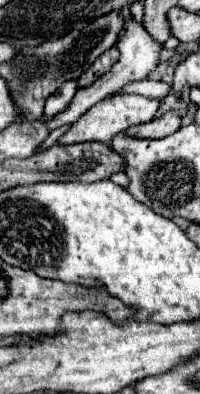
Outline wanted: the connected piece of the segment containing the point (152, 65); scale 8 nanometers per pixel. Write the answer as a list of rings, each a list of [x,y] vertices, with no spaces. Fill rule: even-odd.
[[[129,17],[129,19],[125,21],[125,33],[123,33],[123,37],[117,41],[117,47],[119,47],[119,51],[121,51],[121,59],[119,59],[119,63],[117,63],[115,67],[111,67],[111,71],[109,71],[107,75],[103,75],[101,79],[97,79],[97,83],[93,83],[93,85],[89,85],[89,87],[79,87],[77,93],[75,93],[75,97],[73,97],[73,101],[69,103],[69,107],[67,107],[65,111],[61,111],[59,115],[55,115],[55,117],[51,117],[51,119],[43,119],[43,123],[45,123],[45,127],[47,127],[49,131],[53,131],[53,129],[57,129],[57,127],[63,127],[63,125],[71,125],[73,121],[77,121],[87,109],[91,109],[91,107],[93,107],[95,103],[99,103],[101,99],[119,93],[127,83],[145,79],[145,77],[158,66],[159,51],[161,51],[163,45],[155,43],[155,39],[143,29],[143,25],[137,23],[133,17]]]

